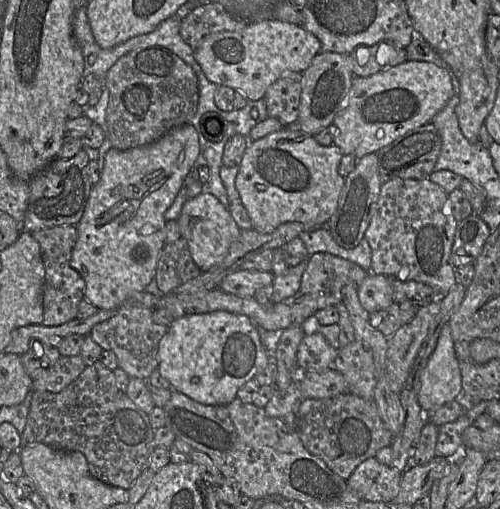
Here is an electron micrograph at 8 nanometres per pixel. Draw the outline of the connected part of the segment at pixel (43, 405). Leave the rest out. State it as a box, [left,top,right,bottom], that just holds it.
[20,360,156,490]

